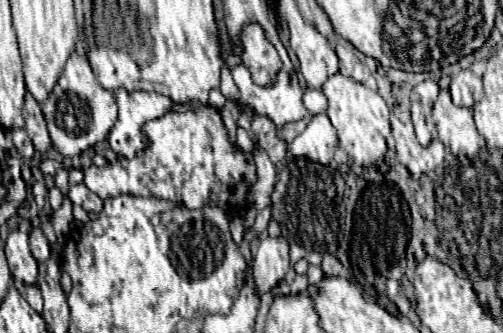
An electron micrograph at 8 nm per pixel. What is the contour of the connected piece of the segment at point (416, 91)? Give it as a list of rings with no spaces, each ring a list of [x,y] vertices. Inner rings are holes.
[[[422,81],[412,89],[410,113],[420,145],[428,145],[432,139],[432,105],[438,97],[438,85],[434,81]]]

